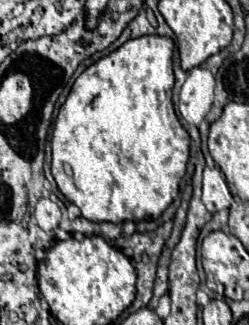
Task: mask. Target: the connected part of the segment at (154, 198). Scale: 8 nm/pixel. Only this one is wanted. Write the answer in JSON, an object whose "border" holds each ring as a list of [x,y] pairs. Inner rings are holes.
{"border":[[[142,35],[136,39],[128,39],[122,47],[114,49],[112,53],[108,53],[106,57],[98,59],[96,63],[92,63],[88,69],[84,69],[78,79],[72,85],[70,95],[66,97],[64,105],[60,107],[58,115],[56,115],[56,123],[54,123],[54,131],[52,131],[52,175],[56,179],[56,185],[60,189],[60,193],[72,201],[74,205],[78,205],[78,209],[82,211],[82,217],[88,221],[110,221],[110,223],[124,223],[128,219],[156,219],[160,217],[160,213],[174,201],[174,197],[178,195],[178,187],[180,187],[180,179],[186,171],[186,163],[188,163],[188,147],[190,147],[190,135],[188,131],[182,127],[174,105],[172,105],[172,87],[174,87],[174,73],[172,73],[172,53],[174,53],[174,41],[170,37],[162,37],[162,35]]]}

